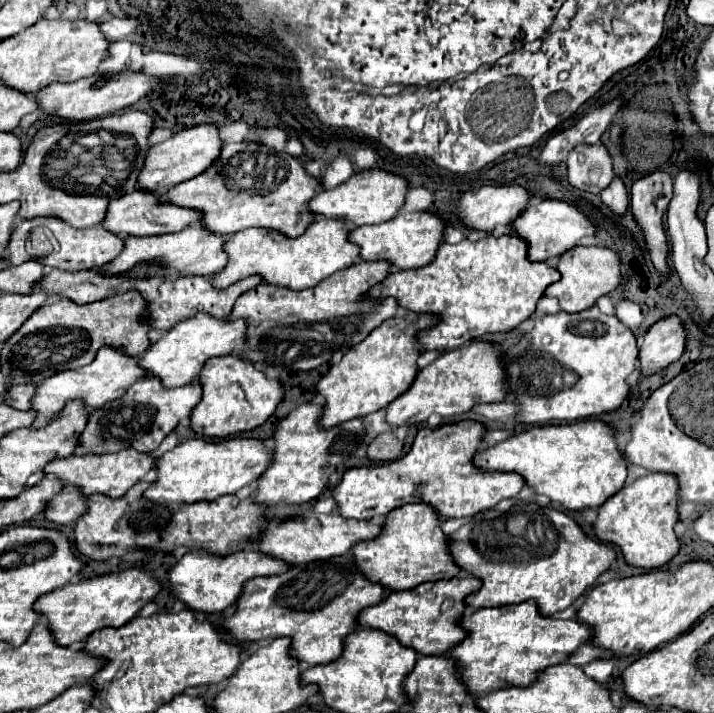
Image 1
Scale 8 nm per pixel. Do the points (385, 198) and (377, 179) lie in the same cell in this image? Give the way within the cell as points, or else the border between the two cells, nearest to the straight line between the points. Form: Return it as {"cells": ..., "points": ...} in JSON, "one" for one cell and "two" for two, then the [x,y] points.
{"cells":"one","points":[[379,190]]}

